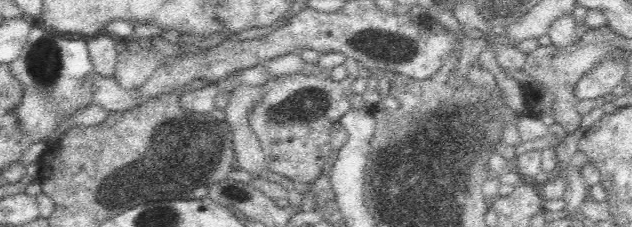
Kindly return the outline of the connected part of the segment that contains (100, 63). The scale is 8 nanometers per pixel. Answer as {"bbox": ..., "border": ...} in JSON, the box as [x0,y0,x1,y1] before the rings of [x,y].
{"bbox":[88,33,120,76],"border":[[[101,33],[88,38],[88,55],[92,61],[94,74],[100,76],[112,76],[116,58],[119,53],[116,45],[120,40],[108,33]]]}

